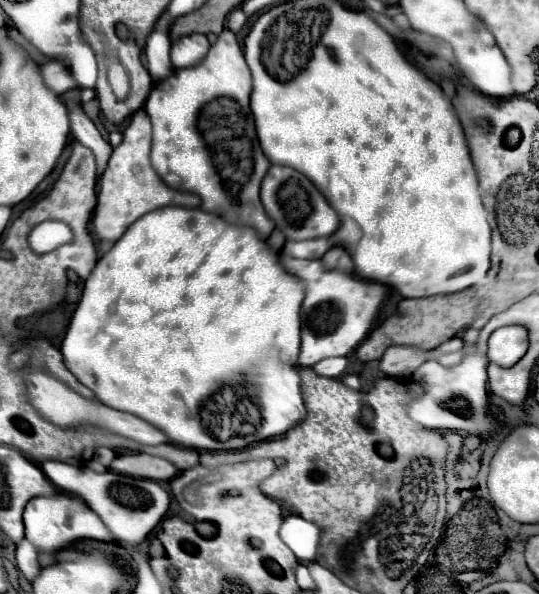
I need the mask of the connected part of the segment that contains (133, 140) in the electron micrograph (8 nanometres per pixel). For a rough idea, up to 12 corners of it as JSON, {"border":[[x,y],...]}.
{"border":[[135,112],[99,180],[93,236],[119,240],[163,206],[201,206],[151,168],[151,122]]}

